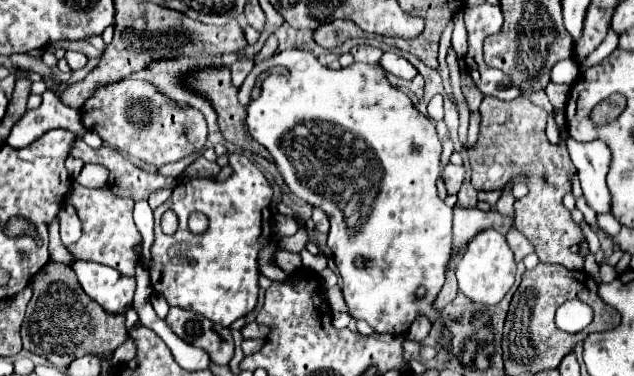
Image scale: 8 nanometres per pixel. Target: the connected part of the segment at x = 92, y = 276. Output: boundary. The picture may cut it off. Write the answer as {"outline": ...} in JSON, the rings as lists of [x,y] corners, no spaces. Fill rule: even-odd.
{"outline":[[[73,262],[81,288],[109,314],[125,314],[131,308],[136,280],[119,274],[115,268],[97,262]]]}

